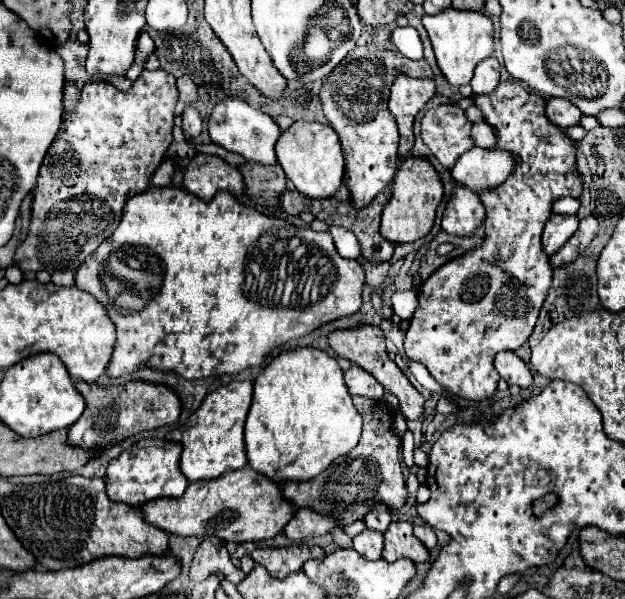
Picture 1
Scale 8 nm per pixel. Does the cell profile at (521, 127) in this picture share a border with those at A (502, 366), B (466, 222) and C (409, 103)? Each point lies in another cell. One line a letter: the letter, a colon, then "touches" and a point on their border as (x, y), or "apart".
A: touches (495, 356)
B: touches (483, 207)
C: apart

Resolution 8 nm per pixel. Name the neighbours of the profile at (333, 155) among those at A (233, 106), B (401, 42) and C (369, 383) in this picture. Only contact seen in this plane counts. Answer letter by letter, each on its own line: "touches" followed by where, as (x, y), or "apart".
A: touches (274, 148)
B: apart
C: apart

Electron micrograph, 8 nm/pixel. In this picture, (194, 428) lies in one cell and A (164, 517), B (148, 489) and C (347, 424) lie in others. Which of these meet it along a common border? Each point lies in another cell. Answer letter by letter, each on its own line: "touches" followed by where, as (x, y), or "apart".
A: touches (218, 475)
B: touches (179, 458)
C: touches (244, 424)

